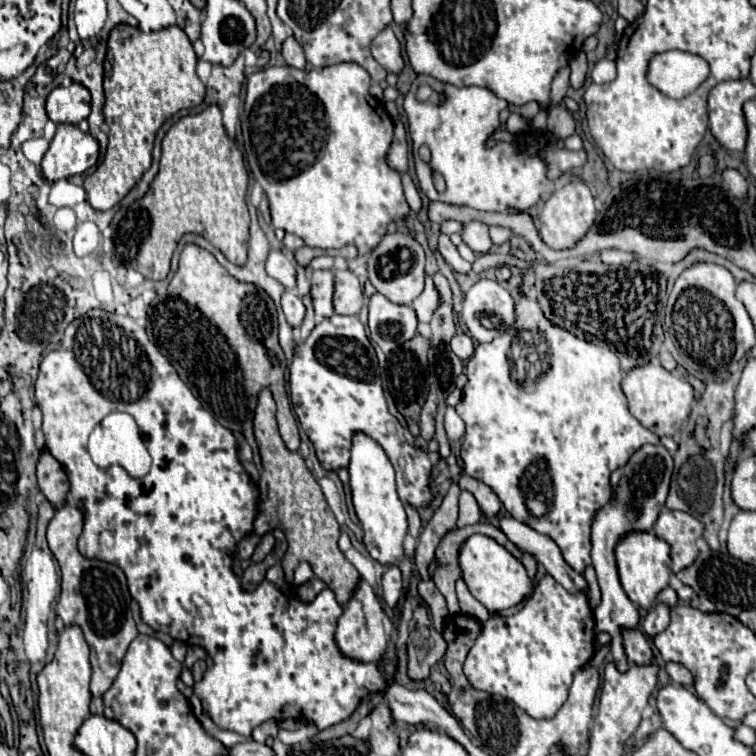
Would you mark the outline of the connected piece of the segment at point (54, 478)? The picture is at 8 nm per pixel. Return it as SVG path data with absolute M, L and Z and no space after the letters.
M43 452L41 458L39 458L37 482L39 482L39 488L45 494L45 498L55 508L65 504L65 498L67 498L67 492L69 492L69 480L67 480L63 466L49 452Z

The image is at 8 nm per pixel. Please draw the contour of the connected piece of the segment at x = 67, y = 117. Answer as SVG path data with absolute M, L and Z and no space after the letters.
M83 84L59 86L47 98L47 116L55 124L79 124L89 116L89 102L89 90Z

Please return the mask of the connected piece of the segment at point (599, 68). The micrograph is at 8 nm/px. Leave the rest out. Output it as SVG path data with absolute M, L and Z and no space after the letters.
M599 60L591 72L591 78L593 82L601 84L601 82L611 82L613 78L617 76L617 70L615 70L615 62L613 60Z

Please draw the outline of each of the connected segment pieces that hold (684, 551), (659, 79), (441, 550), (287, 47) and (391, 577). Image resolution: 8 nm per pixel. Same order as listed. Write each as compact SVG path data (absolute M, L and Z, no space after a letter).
M663 510L655 522L653 532L671 546L671 570L677 574L697 558L697 538L703 534L703 524L679 510Z
M670 50L653 56L648 65L649 83L669 98L691 94L709 76L709 64L701 56Z
M473 524L473 526L465 526L465 528L453 528L449 530L437 550L435 550L435 572L433 572L433 582L439 588L439 592L443 594L445 602L447 602L447 610L451 616L457 614L457 594L455 594L455 580L461 578L459 574L459 550L461 544L471 536L471 534L483 534L489 536L493 540L497 540L497 544L501 544L507 552L511 552L517 560L521 560L521 564L527 568L527 574L531 578L535 578L535 570L537 570L537 560L533 556L529 556L527 552L521 552L519 548L515 548L507 536L493 524Z
M287 36L287 38L283 40L281 54L283 54L283 58L285 58L285 62L287 62L289 66L299 68L299 70L305 70L307 60L305 60L303 48L301 48L301 44L299 44L299 42L297 42L293 36Z
M389 566L387 572L383 574L381 586L383 586L383 600L391 608L395 608L397 602L399 602L399 598L401 598L401 586L403 586L403 582L401 582L401 570L397 566Z

